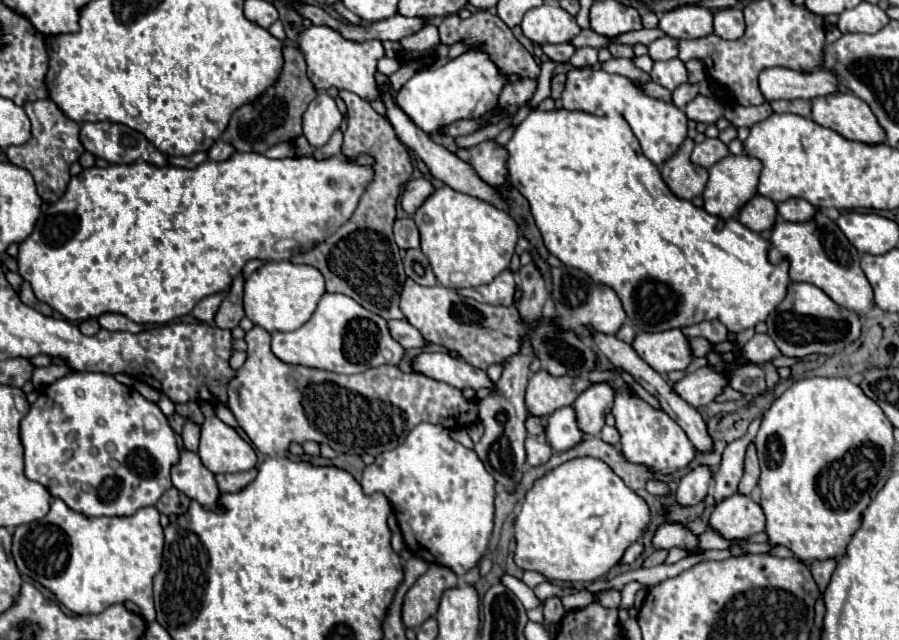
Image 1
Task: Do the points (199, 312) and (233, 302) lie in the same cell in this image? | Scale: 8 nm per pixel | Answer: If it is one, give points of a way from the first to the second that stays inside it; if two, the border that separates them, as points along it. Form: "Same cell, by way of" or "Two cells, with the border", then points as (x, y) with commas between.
Two cells, with the border (213, 325), (215, 313), (217, 313), (217, 311), (219, 310), (219, 305), (221, 305), (221, 303), (223, 302), (226, 292)

